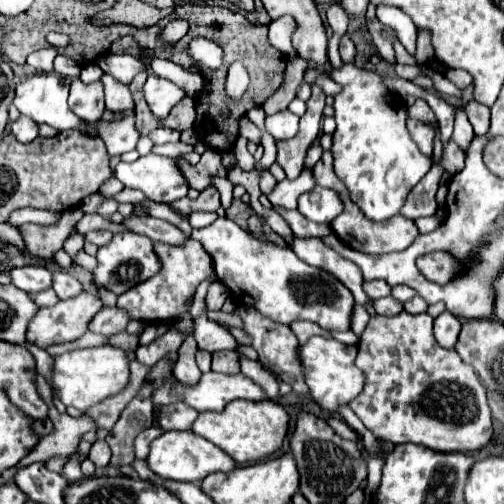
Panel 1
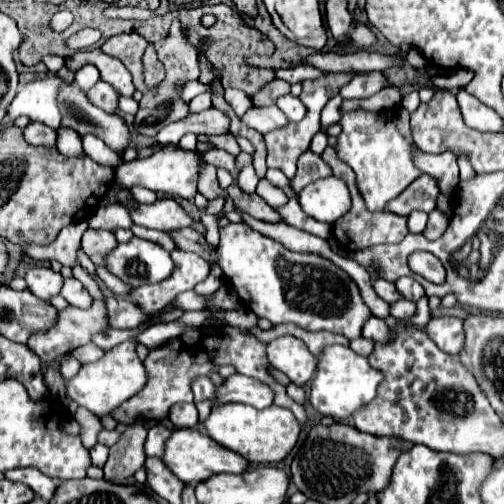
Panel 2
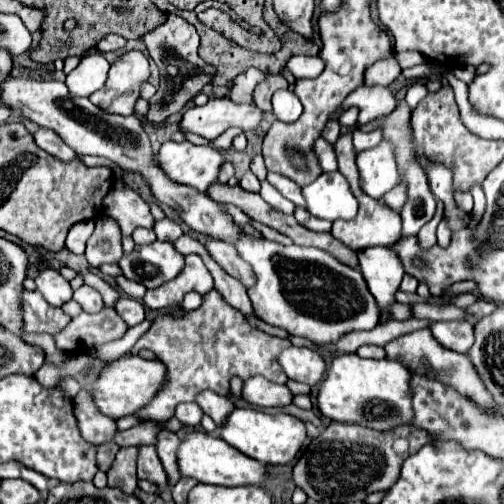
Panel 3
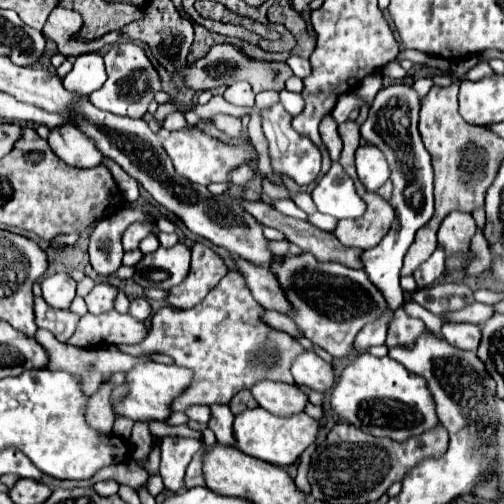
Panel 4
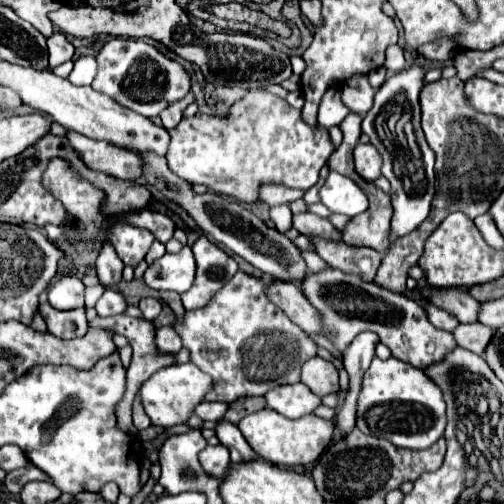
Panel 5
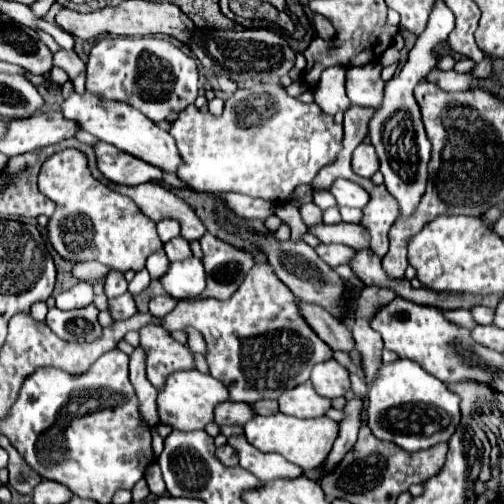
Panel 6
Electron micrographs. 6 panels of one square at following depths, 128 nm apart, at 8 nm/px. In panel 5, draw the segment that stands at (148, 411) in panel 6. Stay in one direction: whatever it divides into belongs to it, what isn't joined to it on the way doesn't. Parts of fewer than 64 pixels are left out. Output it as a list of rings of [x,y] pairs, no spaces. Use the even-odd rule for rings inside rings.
[[[138,396],[134,400],[134,426],[136,426],[136,430],[146,430],[150,426],[150,418],[144,414]]]

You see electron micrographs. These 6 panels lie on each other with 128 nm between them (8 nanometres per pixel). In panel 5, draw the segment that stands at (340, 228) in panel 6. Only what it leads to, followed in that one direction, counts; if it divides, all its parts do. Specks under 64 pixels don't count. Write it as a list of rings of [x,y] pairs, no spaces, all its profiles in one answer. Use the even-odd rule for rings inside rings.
[[[302,212],[302,214],[294,214],[292,216],[292,226],[306,236],[320,236],[320,238],[332,238],[332,240],[340,240],[340,232],[332,228],[332,224],[326,218],[320,218],[316,214],[310,212]]]

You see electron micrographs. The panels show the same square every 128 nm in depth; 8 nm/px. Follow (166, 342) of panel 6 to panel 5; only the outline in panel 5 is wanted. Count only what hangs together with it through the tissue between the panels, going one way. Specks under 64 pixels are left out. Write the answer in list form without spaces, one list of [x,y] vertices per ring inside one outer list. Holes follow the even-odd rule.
[[[116,314],[116,316],[108,316],[108,318],[96,316],[94,320],[88,322],[88,328],[104,328],[104,330],[108,330],[112,334],[122,334],[122,336],[128,338],[128,342],[130,342],[130,346],[134,350],[130,366],[126,371],[126,392],[124,392],[120,404],[116,406],[116,420],[118,420],[122,430],[126,430],[130,434],[136,434],[138,430],[132,426],[132,402],[134,402],[134,398],[138,394],[138,388],[140,388],[140,384],[144,380],[150,378],[150,374],[154,374],[156,370],[160,370],[164,366],[174,364],[174,358],[172,356],[160,356],[156,352],[156,348],[154,348],[154,326],[144,318],[132,318],[132,316],[126,316],[126,314]]]

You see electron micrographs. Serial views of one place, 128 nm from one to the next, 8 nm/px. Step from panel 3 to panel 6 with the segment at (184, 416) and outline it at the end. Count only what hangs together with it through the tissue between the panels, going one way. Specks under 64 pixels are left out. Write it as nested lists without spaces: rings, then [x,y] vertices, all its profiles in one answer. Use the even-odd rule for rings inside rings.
[[[224,402],[224,404],[218,404],[216,406],[216,412],[214,412],[214,422],[218,426],[222,424],[240,424],[244,426],[250,418],[252,418],[252,410],[248,404],[238,404],[238,402]]]

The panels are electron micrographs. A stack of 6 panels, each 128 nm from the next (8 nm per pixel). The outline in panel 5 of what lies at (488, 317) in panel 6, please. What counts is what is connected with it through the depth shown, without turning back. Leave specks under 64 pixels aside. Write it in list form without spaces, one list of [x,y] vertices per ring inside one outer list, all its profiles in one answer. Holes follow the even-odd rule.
[[[434,288],[428,302],[456,316],[458,322],[476,322],[476,312],[480,308],[480,302],[474,300],[468,290],[460,288]]]

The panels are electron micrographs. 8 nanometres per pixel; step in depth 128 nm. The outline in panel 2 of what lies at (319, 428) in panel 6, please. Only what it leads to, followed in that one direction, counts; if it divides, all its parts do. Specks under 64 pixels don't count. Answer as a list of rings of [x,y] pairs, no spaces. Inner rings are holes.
[[[246,404],[214,406],[210,416],[202,424],[206,428],[206,434],[214,442],[244,456],[244,460],[248,460],[250,466],[274,464],[274,462],[284,460],[286,454],[294,448],[298,434],[300,434],[300,424],[294,418],[294,414],[290,410],[274,406],[274,404],[264,410],[256,410]]]

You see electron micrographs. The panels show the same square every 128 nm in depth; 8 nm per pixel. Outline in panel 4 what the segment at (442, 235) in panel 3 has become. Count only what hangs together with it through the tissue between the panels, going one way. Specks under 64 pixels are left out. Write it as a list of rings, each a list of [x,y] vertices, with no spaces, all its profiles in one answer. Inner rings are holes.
[[[436,248],[436,252],[432,254],[432,258],[428,258],[428,260],[414,272],[416,284],[418,284],[420,288],[434,284],[434,282],[442,276],[442,272],[444,272],[444,260],[446,260],[444,248]]]

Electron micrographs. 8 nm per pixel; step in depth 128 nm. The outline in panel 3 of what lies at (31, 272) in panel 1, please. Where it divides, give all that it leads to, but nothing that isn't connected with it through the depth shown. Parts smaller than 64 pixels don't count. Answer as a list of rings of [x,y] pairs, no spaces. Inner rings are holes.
[[[50,268],[48,270],[42,270],[36,276],[36,290],[52,306],[62,306],[64,302],[68,302],[72,298],[72,288],[70,288],[68,280],[64,280],[60,272],[50,270]]]

